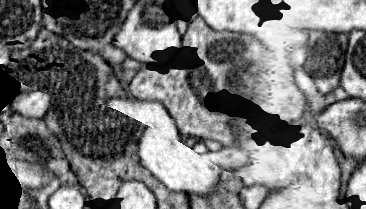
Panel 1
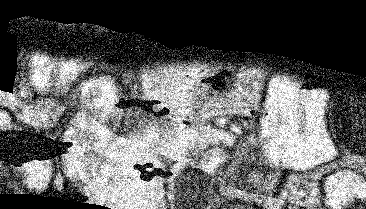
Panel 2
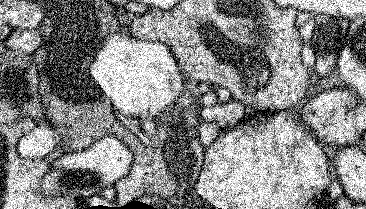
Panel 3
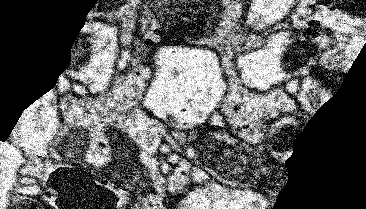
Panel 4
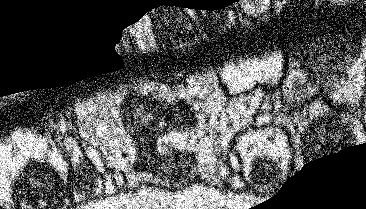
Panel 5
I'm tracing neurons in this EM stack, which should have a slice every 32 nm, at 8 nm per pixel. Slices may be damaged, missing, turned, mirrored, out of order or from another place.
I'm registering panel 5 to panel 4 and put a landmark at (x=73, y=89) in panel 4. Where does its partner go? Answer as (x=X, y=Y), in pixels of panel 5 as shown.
(x=234, y=170)

